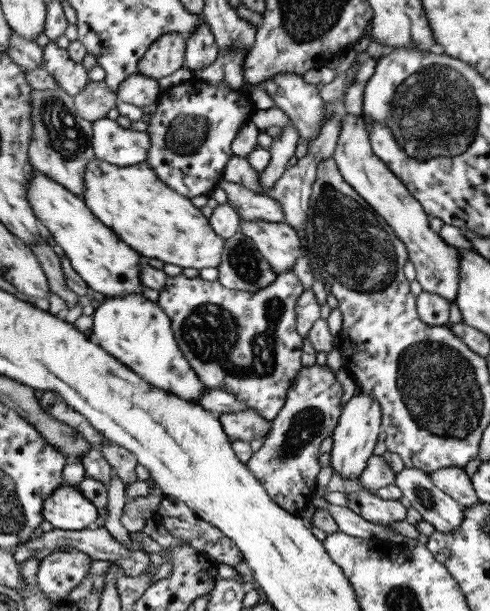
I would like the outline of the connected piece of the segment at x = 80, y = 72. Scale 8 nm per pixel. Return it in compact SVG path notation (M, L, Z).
M49 43L45 46L45 68L57 80L70 96L76 97L84 90L91 80L89 70L77 63L67 48Z

